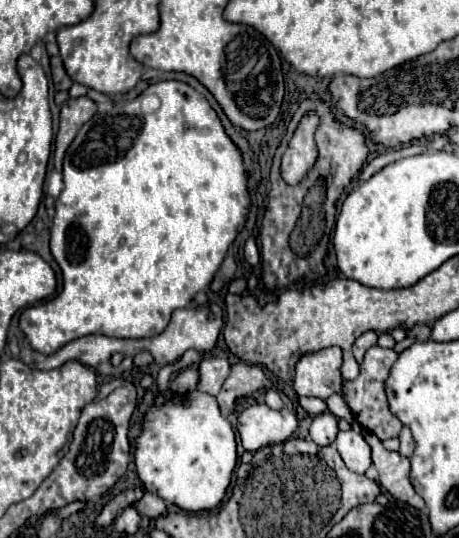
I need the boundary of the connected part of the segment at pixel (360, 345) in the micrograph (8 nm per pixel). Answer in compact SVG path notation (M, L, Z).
M375 331L363 333L363 335L355 341L355 345L353 345L353 355L355 355L355 359L361 363L363 357L365 357L365 351L367 351L369 347L373 347L375 343L377 343L377 333L375 333Z

